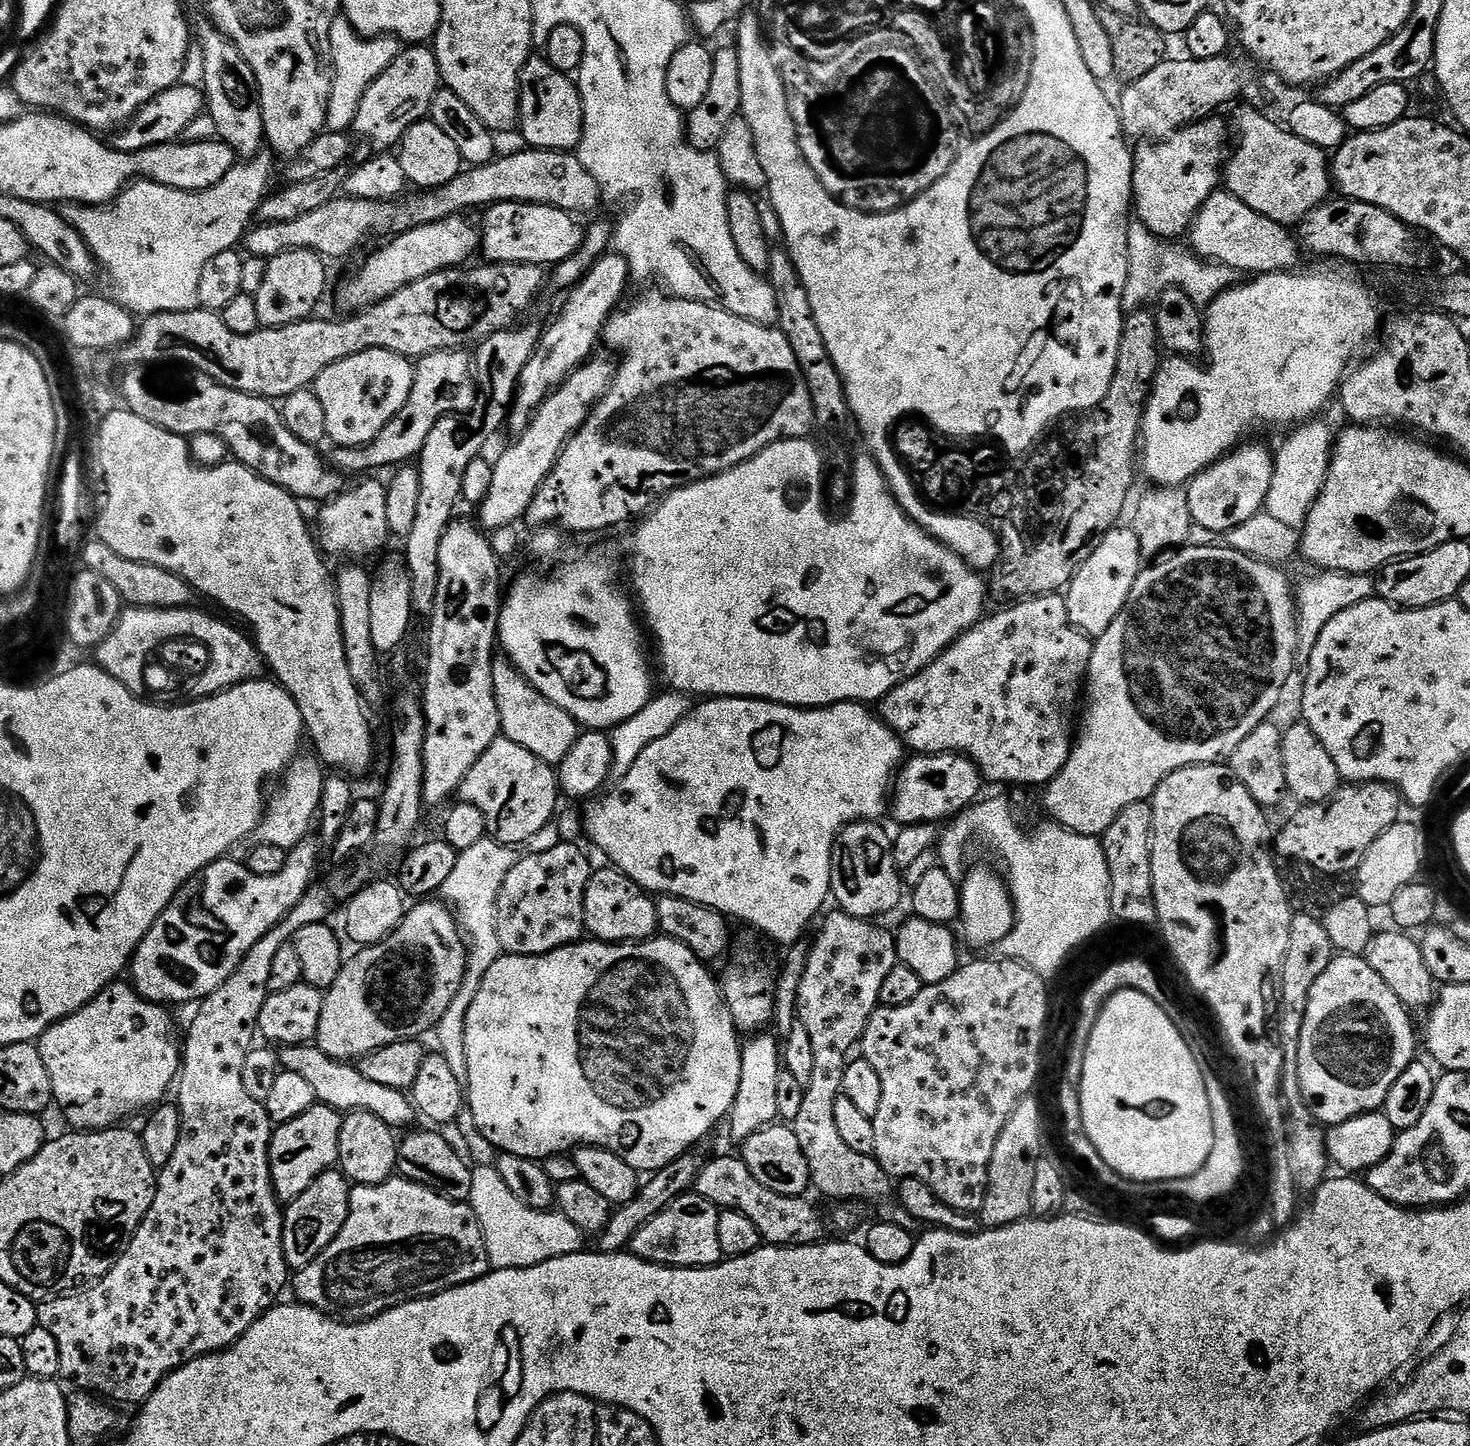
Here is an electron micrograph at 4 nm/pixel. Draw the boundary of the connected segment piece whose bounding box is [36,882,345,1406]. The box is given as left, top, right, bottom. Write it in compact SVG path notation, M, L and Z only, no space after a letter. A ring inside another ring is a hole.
M313 882L306 890L306 894L302 894L298 906L294 906L294 910L290 910L290 914L286 914L286 918L282 918L282 922L278 922L278 926L274 926L274 930L270 930L265 936L258 938L258 942L254 942L250 954L246 954L246 958L242 958L238 970L234 970L234 974L230 974L230 978L226 978L226 982L222 982L222 986L218 986L218 990L214 990L214 994L210 994L197 1007L200 1009L197 1010L196 1017L193 1018L192 1025L188 1028L188 1037L185 1040L183 1037L182 1040L182 1063L178 1077L178 1089L180 1088L178 1107L182 1118L182 1134L178 1138L178 1146L174 1150L170 1162L166 1162L166 1166L159 1169L154 1202L150 1206L146 1218L142 1218L136 1236L130 1242L128 1249L119 1256L115 1266L101 1280L89 1283L79 1290L73 1290L62 1296L53 1296L37 1303L37 1325L50 1330L50 1335L58 1341L58 1354L62 1354L60 1376L65 1381L68 1379L70 1383L76 1384L72 1386L77 1389L93 1393L97 1397L108 1402L115 1402L117 1405L133 1404L133 1406L139 1406L150 1398L150 1394L154 1394L154 1390L167 1378L168 1373L176 1368L181 1368L183 1364L189 1364L199 1356L208 1356L211 1352L222 1352L234 1342L238 1342L242 1338L242 1334L246 1334L246 1330L250 1330L250 1326L254 1326L258 1317L263 1312L269 1312L283 1297L280 1295L283 1294L284 1287L287 1284L289 1287L290 1269L284 1257L284 1247L282 1246L284 1214L281 1201L277 1200L276 1191L272 1185L270 1154L268 1153L274 1125L263 1103L250 1098L250 1094L246 1094L246 1086L242 1086L242 1066L246 1066L246 1054L252 1051L254 1047L252 1039L257 1039L258 1036L256 1027L258 1014L262 1014L262 1006L270 994L268 991L270 970L274 967L274 957L277 956L278 949L283 944L293 943L298 930L302 930L302 926L325 923L329 919L328 915L336 908L336 900L342 899L341 901L343 901L345 899L343 896L344 888L340 884Z

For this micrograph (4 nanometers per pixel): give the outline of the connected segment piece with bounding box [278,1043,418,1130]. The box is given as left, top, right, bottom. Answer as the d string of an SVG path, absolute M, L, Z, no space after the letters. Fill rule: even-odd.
M315 1043L285 1044L279 1049L280 1067L283 1071L299 1074L313 1088L317 1101L330 1106L336 1112L369 1112L382 1122L386 1122L394 1130L407 1129L412 1119L417 1119L418 1113L408 1092L390 1090L390 1086L382 1086L378 1082L366 1078L355 1063L347 1060L330 1058Z

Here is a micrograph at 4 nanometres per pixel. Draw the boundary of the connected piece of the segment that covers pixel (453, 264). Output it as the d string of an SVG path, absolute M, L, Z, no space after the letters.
M459 215L393 235L385 244L388 245L378 249L349 280L341 282L336 292L336 304L341 308L341 313L361 312L390 298L390 294L398 294L398 290L410 286L410 282L418 282L418 278L467 265L471 261L468 259L481 251L482 232L468 218Z

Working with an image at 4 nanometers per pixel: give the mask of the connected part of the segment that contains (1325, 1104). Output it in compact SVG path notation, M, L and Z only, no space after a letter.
M1333 955L1330 966L1322 970L1310 1002L1306 1006L1306 1022L1298 1046L1298 1078L1302 1100L1312 1112L1313 1120L1324 1126L1335 1126L1355 1116L1383 1109L1390 1086L1398 1082L1398 1074L1417 1059L1418 1032L1412 1029L1409 1009L1382 982L1382 974L1368 964L1364 956Z

